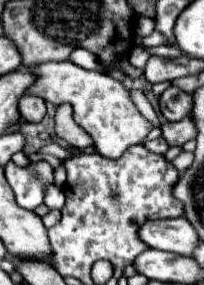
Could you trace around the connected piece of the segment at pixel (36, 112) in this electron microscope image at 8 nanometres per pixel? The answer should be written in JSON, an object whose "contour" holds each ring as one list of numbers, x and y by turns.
{"contour":[[23,96,19,100,19,110,21,110,23,120,39,122,45,116,45,102,37,96]]}

